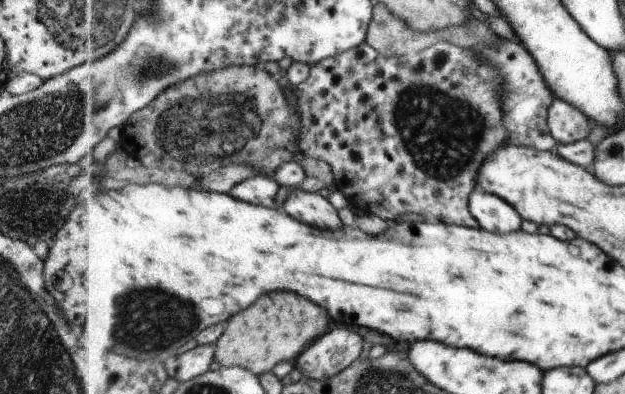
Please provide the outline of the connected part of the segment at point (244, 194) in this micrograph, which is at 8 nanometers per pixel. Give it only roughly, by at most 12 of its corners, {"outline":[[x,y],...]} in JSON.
{"outline":[[258,174],[237,184],[231,194],[253,205],[277,209],[281,184]]}

